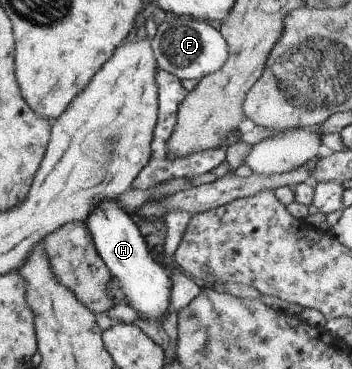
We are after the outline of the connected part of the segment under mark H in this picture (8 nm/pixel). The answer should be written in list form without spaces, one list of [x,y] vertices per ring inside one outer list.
[[[105,200],[91,208],[85,226],[91,235],[95,250],[107,267],[109,274],[115,278],[127,298],[127,305],[137,312],[141,320],[161,320],[169,306],[169,296],[172,282],[166,267],[160,262],[157,264],[145,240],[139,233],[137,226],[129,218],[128,211],[119,208],[117,200]]]

